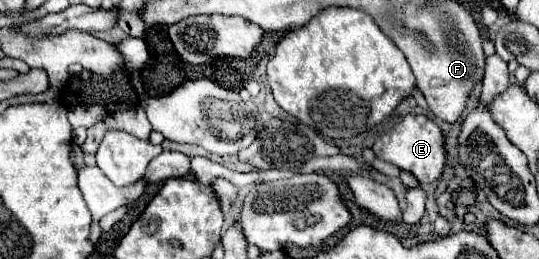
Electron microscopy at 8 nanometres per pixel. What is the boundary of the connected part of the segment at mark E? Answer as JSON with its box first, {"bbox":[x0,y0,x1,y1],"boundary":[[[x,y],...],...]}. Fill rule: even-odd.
{"bbox":[371,115,445,183],"boundary":[[[409,115],[409,117],[405,117],[397,127],[393,127],[385,135],[381,135],[373,143],[371,149],[375,151],[375,155],[379,159],[397,165],[403,171],[413,173],[419,179],[419,183],[433,183],[443,173],[443,165],[445,165],[443,133],[429,117],[423,117],[423,115]]]}

